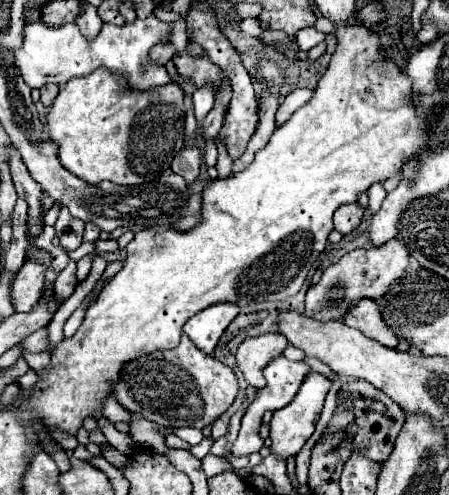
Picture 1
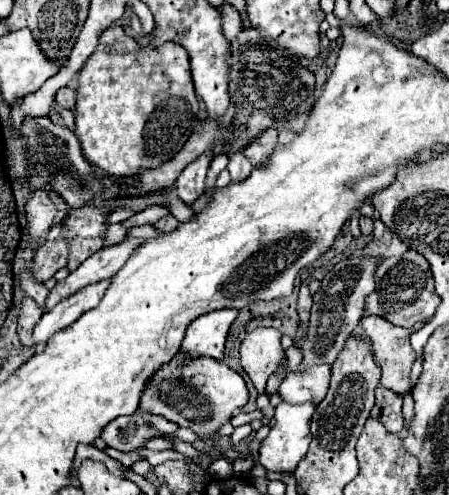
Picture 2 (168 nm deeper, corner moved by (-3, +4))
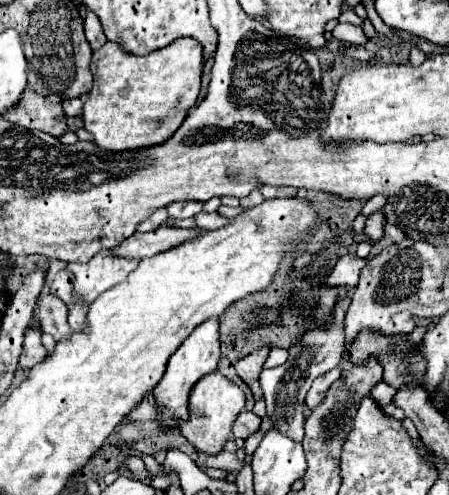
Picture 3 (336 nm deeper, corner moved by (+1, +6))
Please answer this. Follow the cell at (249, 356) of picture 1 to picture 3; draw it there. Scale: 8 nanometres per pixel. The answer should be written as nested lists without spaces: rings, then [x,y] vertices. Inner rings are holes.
[[[260,346],[258,350],[250,352],[248,356],[244,356],[242,360],[236,362],[236,372],[250,386],[250,390],[254,394],[254,400],[262,400],[262,390],[260,390],[258,376],[262,372],[262,364],[264,364],[268,352],[270,352],[268,346]]]

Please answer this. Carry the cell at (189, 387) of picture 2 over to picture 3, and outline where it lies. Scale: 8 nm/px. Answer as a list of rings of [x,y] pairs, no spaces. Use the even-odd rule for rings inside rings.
[[[216,370],[196,382],[188,398],[188,420],[176,420],[176,426],[186,436],[186,440],[196,446],[196,450],[206,452],[206,454],[218,454],[224,442],[230,438],[232,424],[236,416],[240,414],[240,410],[244,408],[244,402],[246,400],[244,400],[242,388],[230,382],[226,376],[222,376]]]

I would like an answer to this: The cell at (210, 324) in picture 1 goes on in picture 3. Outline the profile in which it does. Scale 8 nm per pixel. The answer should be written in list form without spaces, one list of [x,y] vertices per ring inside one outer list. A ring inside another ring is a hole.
[[[208,318],[196,330],[178,346],[178,350],[170,356],[168,368],[164,378],[154,390],[156,408],[160,410],[160,422],[166,426],[174,426],[176,418],[188,418],[188,394],[190,388],[196,384],[198,378],[202,378],[208,372],[214,372],[220,362],[220,318]]]

